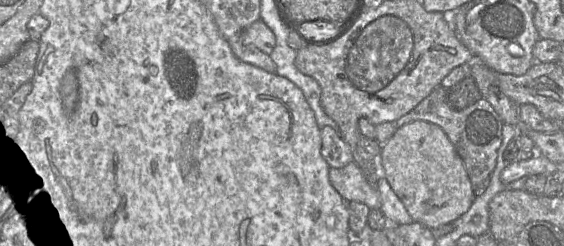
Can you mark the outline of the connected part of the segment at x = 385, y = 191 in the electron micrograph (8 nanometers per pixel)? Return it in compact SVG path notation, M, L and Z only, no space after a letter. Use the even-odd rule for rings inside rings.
M380 154L374 156L374 163L376 168L376 188L379 190L381 196L381 207L379 210L387 218L390 225L413 223L414 220L385 177Z

